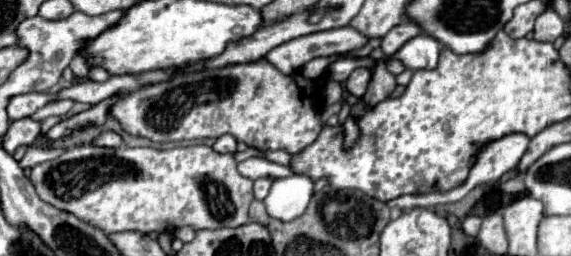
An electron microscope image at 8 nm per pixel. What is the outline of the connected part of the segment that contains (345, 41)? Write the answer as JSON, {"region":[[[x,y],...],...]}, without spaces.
{"region":[[[340,27],[340,29],[328,29],[318,31],[310,35],[296,37],[292,41],[286,41],[278,47],[274,47],[270,53],[266,53],[262,59],[272,63],[282,73],[290,75],[302,69],[304,63],[316,57],[330,57],[336,53],[346,53],[352,49],[358,49],[366,45],[368,39],[362,37],[352,27]]]}

